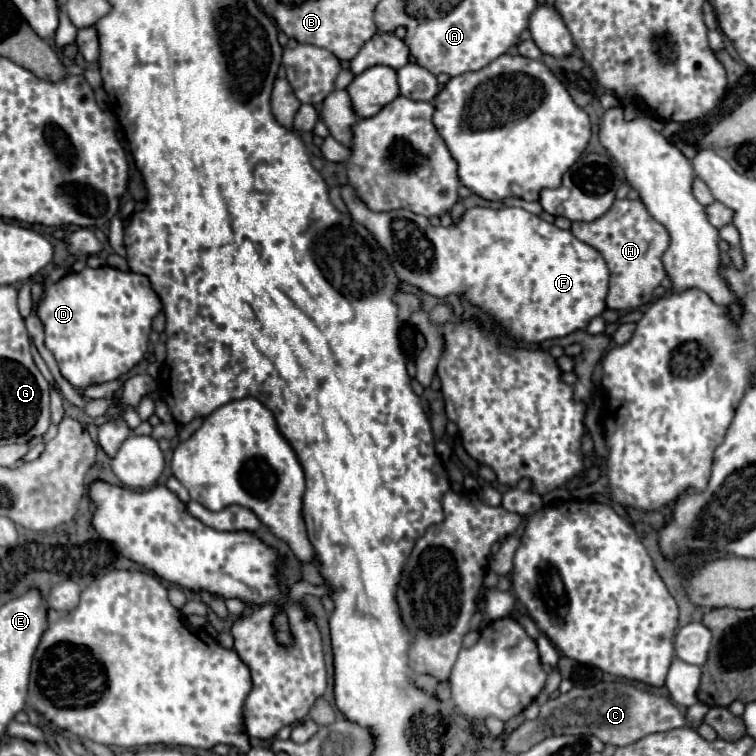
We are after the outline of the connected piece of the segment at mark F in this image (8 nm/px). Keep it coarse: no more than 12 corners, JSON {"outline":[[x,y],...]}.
{"outline":[[342,199],[400,281],[542,343],[602,315],[594,247],[524,209]]}

